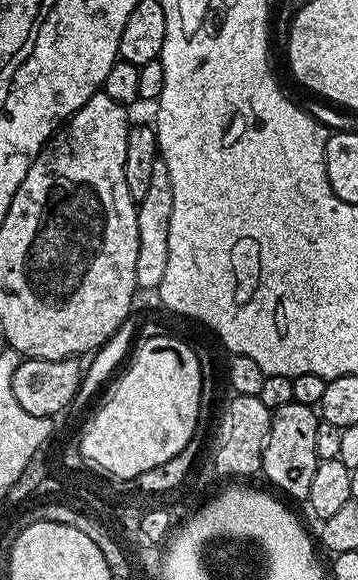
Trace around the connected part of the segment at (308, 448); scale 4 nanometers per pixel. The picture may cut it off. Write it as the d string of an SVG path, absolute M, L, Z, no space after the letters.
M292 403L273 409L262 455L261 475L267 476L279 488L277 491L283 497L291 496L299 502L305 501L308 490L312 487L312 478L316 475L319 462L316 454L316 426L319 419L319 413L308 404Z

